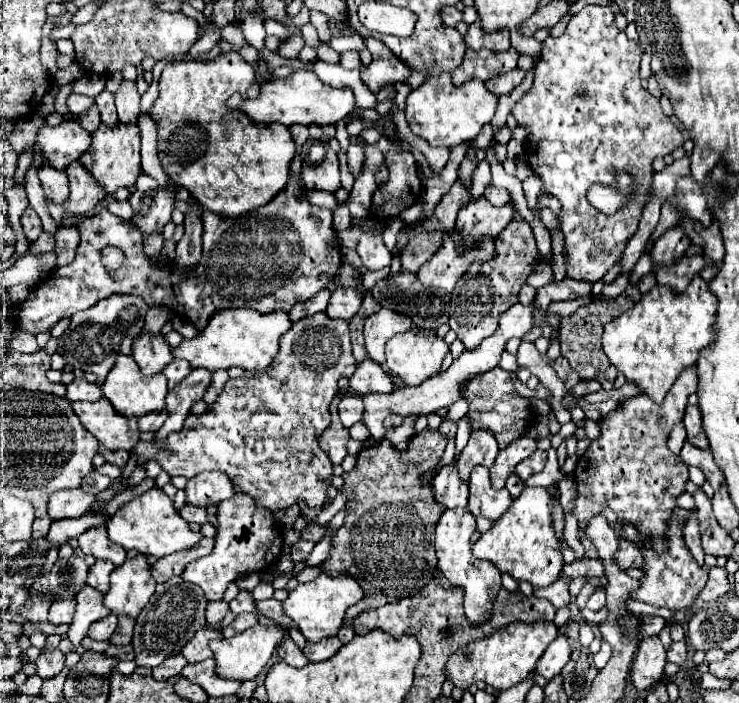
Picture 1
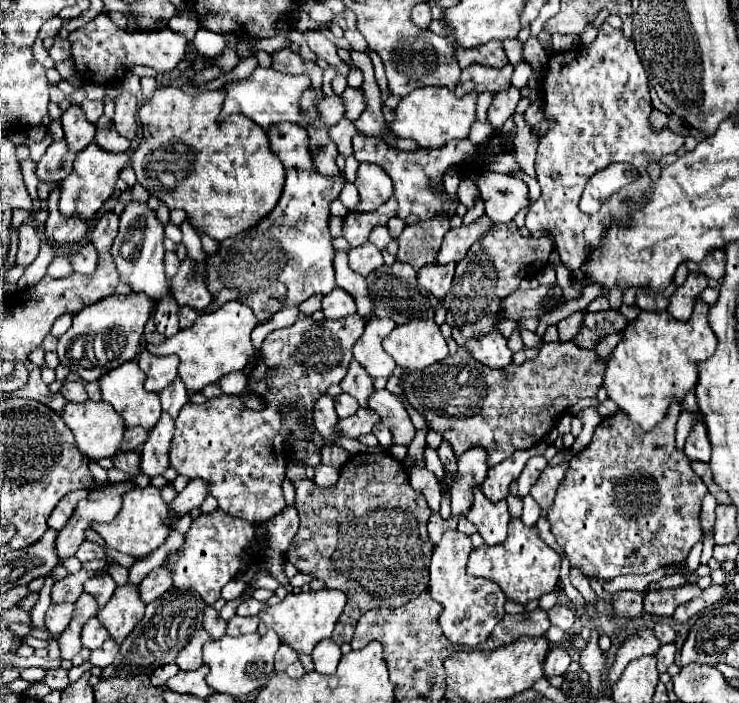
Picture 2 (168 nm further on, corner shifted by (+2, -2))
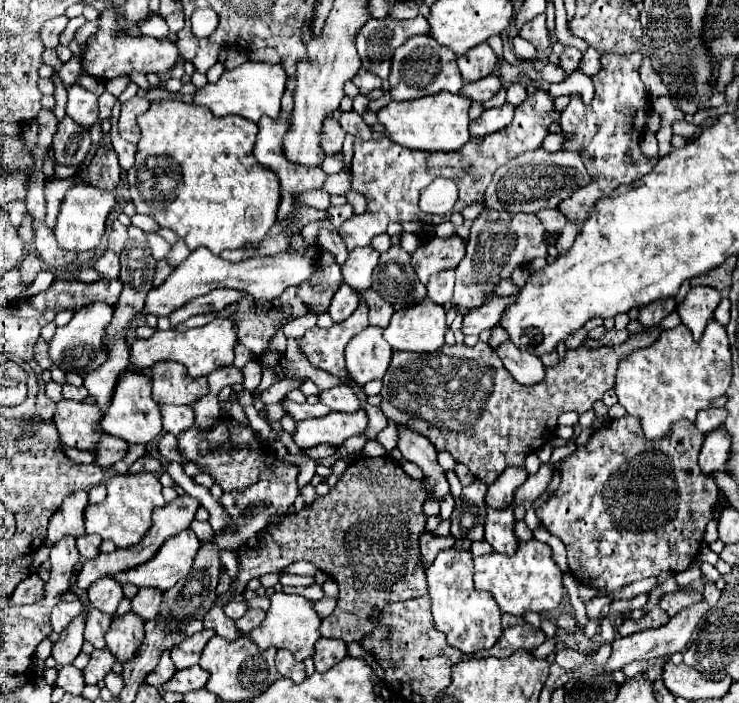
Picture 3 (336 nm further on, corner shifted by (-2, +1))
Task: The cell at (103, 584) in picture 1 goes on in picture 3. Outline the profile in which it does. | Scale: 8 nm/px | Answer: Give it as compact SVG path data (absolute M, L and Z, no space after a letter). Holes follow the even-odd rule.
M100 578L88 588L88 600L94 608L114 614L122 600L122 586L114 578Z

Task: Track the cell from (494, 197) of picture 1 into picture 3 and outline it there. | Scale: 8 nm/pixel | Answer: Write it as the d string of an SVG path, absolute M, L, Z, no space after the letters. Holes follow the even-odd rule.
M542 148L522 154L514 162L496 170L490 186L484 194L484 204L488 210L508 210L508 212L538 212L542 208L554 208L562 198L568 198L578 186L590 182L590 174L582 166L578 154L568 150L546 152Z

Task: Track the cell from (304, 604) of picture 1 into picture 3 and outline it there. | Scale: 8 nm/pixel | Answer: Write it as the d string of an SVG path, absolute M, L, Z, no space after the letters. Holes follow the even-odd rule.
M274 592L270 600L272 604L266 612L264 622L258 628L254 628L254 632L250 632L248 636L260 650L266 650L270 646L288 648L296 660L310 658L314 654L314 644L320 638L320 624L322 624L322 618L314 610L314 602L298 594L286 594L286 592Z

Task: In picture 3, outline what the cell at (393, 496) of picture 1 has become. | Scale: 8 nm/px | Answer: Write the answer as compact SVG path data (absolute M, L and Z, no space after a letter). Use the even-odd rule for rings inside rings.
M360 456L348 464L338 484L326 496L316 496L316 500L310 506L302 508L300 512L288 514L278 526L270 526L262 534L258 544L240 548L242 558L238 564L238 580L218 598L218 602L228 602L232 596L242 594L250 578L260 578L272 572L280 574L290 564L306 560L312 562L318 570L326 572L332 580L336 580L340 588L334 612L322 620L322 636L340 638L344 642L360 642L366 632L374 630L374 618L378 618L386 604L428 594L426 568L420 556L420 536L428 520L422 512L424 500L426 488L422 480L410 478L396 460L392 460L390 456Z

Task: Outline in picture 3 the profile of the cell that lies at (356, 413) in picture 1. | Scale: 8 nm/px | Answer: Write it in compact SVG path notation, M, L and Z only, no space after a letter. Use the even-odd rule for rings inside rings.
M336 386L320 392L320 402L336 412L356 412L360 410L360 400L348 386Z

